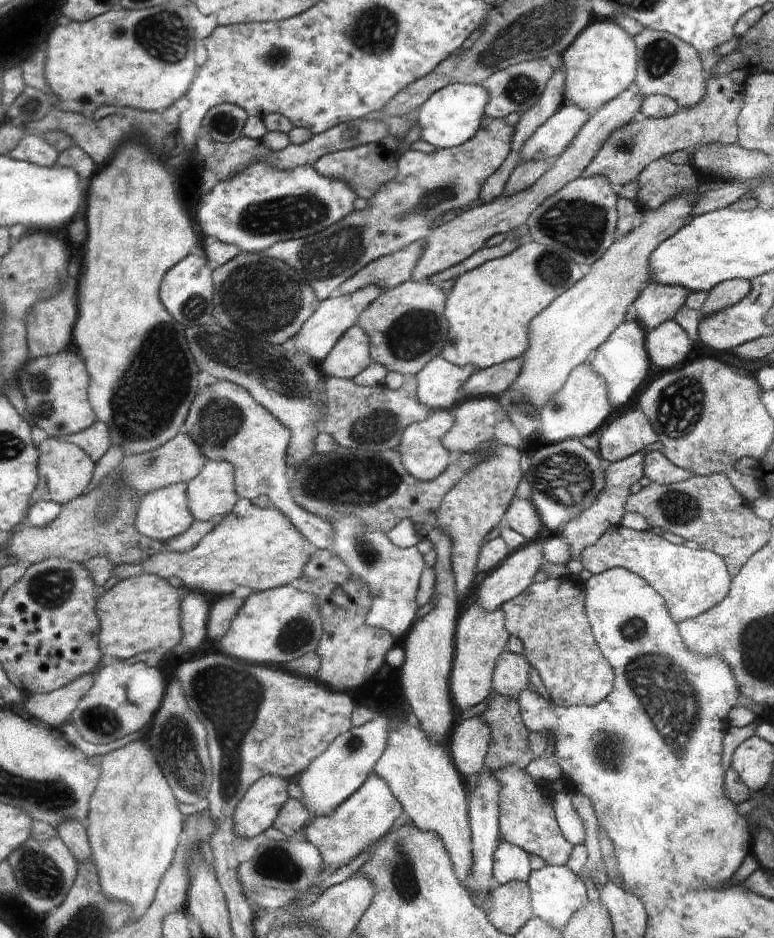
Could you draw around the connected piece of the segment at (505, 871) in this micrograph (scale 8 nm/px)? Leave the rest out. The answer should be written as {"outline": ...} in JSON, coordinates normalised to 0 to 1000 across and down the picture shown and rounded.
{"outline":[[[649,893],[638,907],[637,938],[640,942],[654,942],[663,938],[681,938],[683,935],[686,910],[671,902]]]}

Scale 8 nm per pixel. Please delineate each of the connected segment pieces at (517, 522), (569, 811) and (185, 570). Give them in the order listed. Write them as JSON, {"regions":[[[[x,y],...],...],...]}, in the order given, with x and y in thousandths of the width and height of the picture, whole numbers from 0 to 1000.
{"regions":[[[[664,530],[650,550],[650,560],[671,567],[682,578],[703,571],[704,565],[698,549],[686,534]]],[[[718,845],[714,850],[714,860],[721,881],[729,893],[740,901],[755,899],[753,876],[739,860],[735,845]]],[[[311,531],[304,544],[287,554],[282,554],[280,562],[251,586],[230,588],[214,585],[194,593],[185,600],[155,602],[149,608],[149,612],[160,617],[193,612],[207,613],[212,616],[229,614],[240,623],[240,630],[253,628],[269,634],[273,632],[298,634],[310,626],[320,626],[326,630],[342,630],[372,624],[377,618],[388,616],[402,595],[402,591],[393,587],[398,579],[401,578],[397,572],[381,562],[376,552],[359,545],[357,541],[335,541],[322,532]]]]}

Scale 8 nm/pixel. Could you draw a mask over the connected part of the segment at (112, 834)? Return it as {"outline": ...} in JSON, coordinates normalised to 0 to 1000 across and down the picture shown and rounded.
{"outline":[[[183,787],[137,804],[132,808],[130,818],[133,819],[134,827],[130,827],[128,840],[123,844],[121,851],[118,853],[118,868],[114,872],[115,888],[121,905],[120,915],[124,916],[125,922],[128,923],[130,939],[136,952],[145,957],[155,957],[155,959],[167,962],[173,969],[172,979],[176,981],[183,980],[185,977],[189,977],[190,972],[195,970],[195,966],[200,963],[212,935],[216,930],[225,924],[226,917],[230,916],[230,906],[233,899],[235,898],[238,884],[240,883],[242,871],[235,868],[235,864],[233,864],[234,853],[231,852],[231,849],[227,849],[226,841],[222,842],[222,838],[220,838],[220,834],[217,834],[217,829],[214,829],[214,825],[212,825],[212,821],[209,821],[211,816],[207,817],[207,812],[204,812],[199,800],[196,800],[191,793],[186,793]]]}

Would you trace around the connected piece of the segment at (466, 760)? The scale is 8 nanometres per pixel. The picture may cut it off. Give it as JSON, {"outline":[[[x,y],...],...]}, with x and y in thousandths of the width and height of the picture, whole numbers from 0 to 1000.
{"outline":[[[620,762],[596,768],[583,785],[580,801],[597,826],[611,830],[628,818],[636,777]]]}

